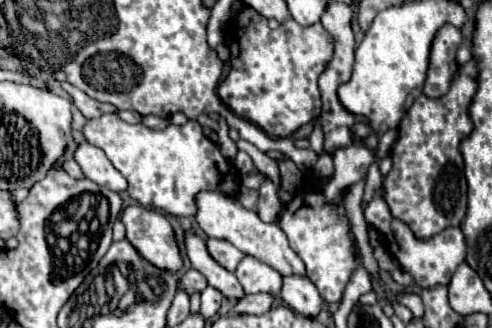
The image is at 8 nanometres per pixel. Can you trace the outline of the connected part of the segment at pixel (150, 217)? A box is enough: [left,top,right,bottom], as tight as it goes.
[121,203,183,273]

